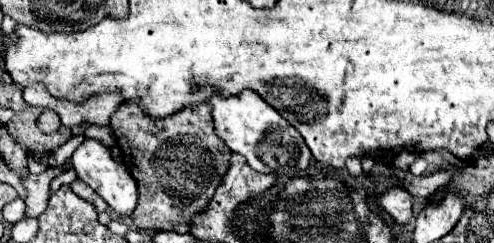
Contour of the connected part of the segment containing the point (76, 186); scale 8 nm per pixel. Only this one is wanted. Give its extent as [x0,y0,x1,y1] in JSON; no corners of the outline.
[71,180,107,212]

